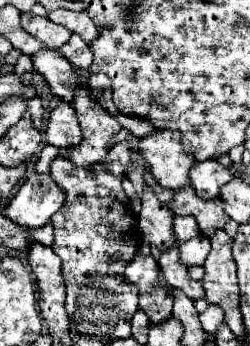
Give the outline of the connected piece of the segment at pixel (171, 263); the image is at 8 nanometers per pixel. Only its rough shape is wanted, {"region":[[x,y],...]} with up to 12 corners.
{"region":[[170,246],[158,264],[164,280],[192,300],[204,296],[202,282],[192,282],[180,260]]}

